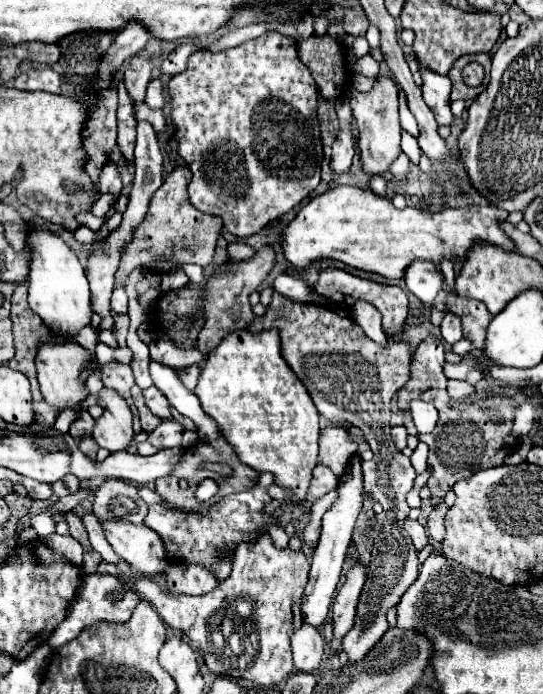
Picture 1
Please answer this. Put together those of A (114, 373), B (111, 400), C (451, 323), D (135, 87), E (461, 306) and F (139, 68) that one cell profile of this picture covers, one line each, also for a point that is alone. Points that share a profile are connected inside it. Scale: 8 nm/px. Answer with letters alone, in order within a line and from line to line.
A
B
C
D F
E

